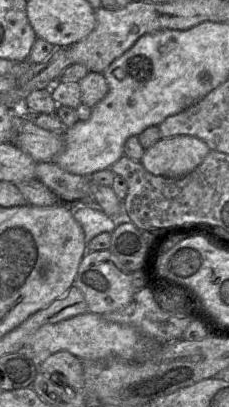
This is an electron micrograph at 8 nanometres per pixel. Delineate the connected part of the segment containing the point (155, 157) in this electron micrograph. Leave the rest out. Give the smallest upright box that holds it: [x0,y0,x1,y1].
[140,135,211,178]

